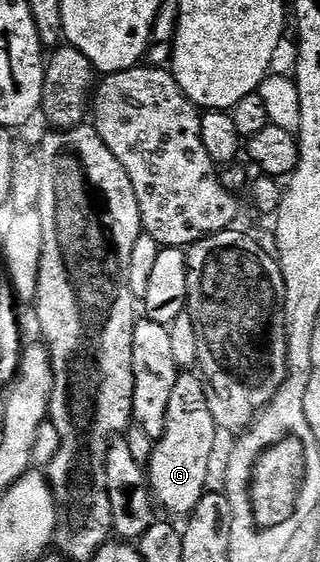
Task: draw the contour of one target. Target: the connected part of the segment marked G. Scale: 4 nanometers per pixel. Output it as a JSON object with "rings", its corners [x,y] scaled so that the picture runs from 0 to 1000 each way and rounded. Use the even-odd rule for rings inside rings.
{"rings":[[[600,660],[566,662],[522,719],[513,770],[478,794],[456,831],[463,867],[484,888],[544,916],[591,918],[613,906],[653,865],[653,817],[681,758],[653,724],[647,687]]]}

